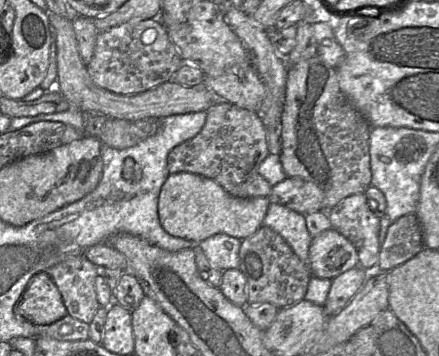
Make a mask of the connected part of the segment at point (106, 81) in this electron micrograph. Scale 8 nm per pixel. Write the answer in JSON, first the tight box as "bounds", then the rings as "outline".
{"bounds":[86,19,183,95],"outline":[[[159,19],[131,20],[98,32],[91,61],[86,65],[92,82],[99,88],[120,95],[148,91],[173,81],[183,60]]]}

